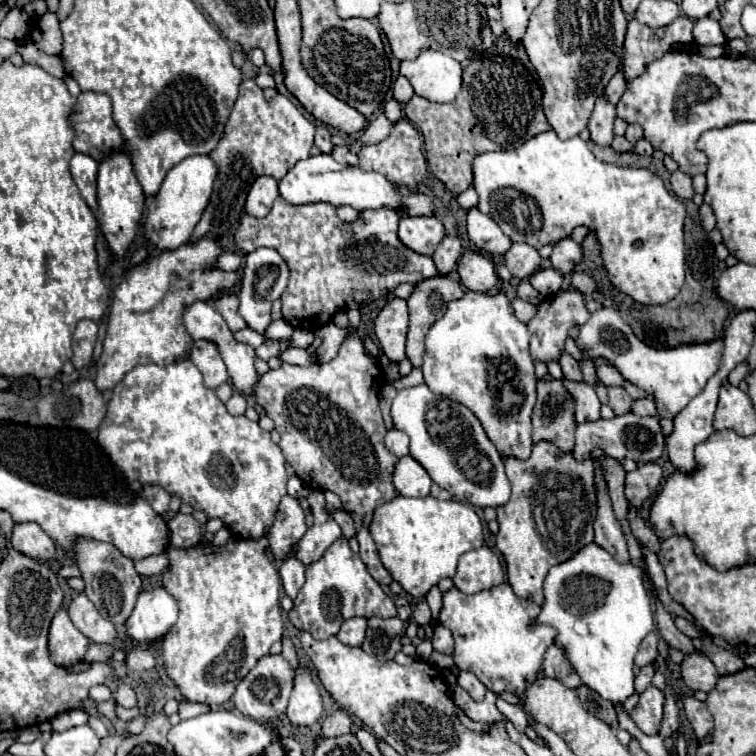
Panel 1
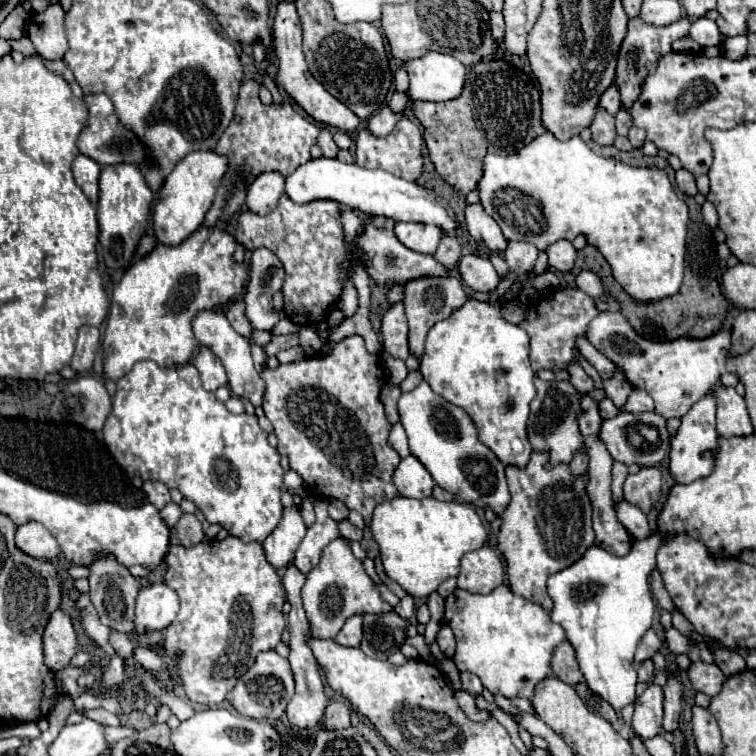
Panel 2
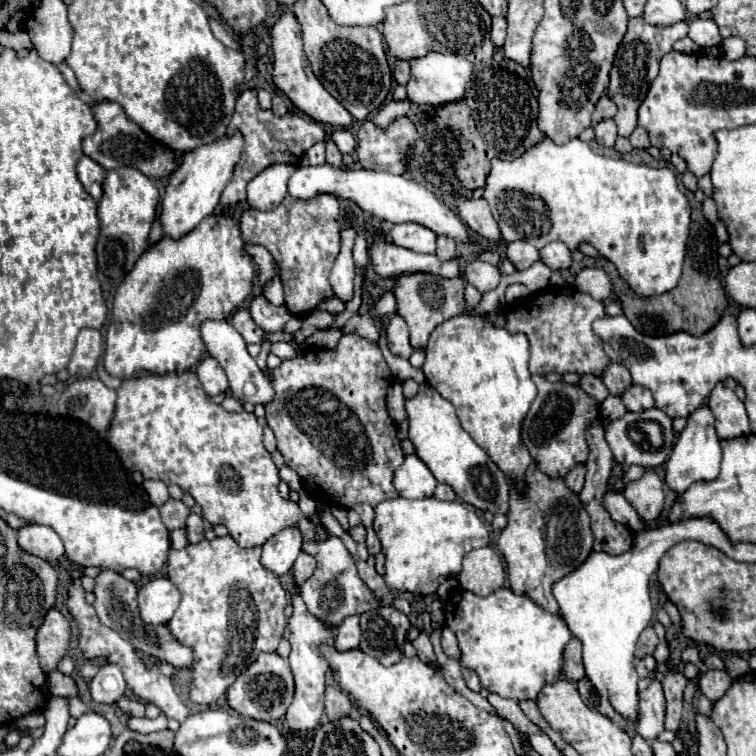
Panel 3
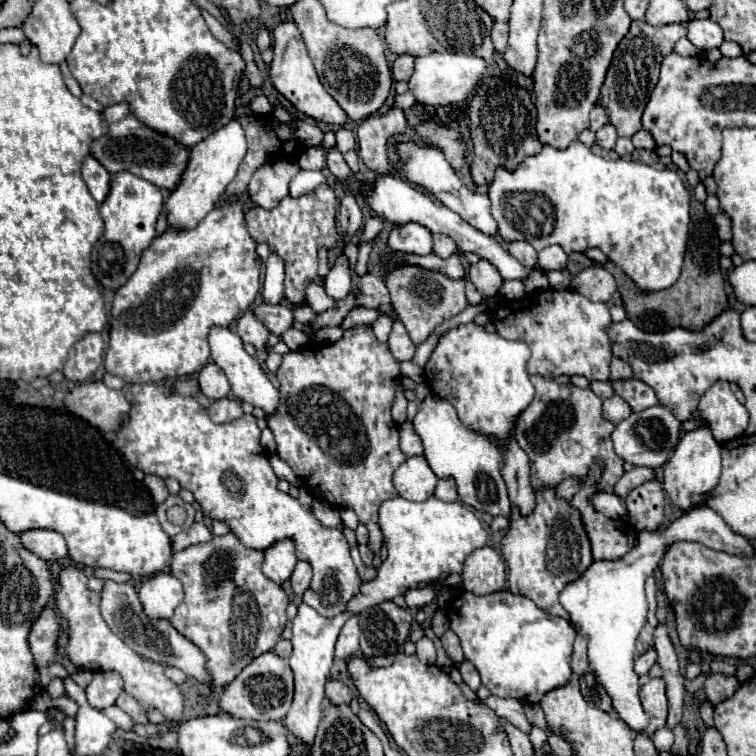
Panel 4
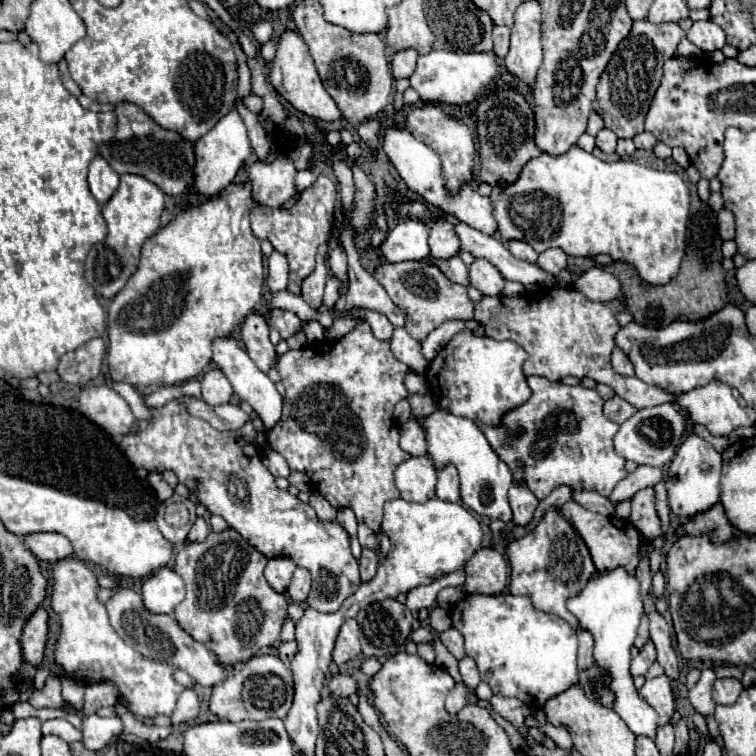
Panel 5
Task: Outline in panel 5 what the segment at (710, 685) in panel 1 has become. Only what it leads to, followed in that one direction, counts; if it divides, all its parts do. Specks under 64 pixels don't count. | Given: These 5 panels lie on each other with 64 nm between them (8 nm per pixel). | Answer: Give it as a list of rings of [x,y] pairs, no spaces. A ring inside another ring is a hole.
[[[736,678],[716,680],[714,682],[714,690],[712,690],[712,698],[714,698],[716,704],[724,704],[724,706],[726,704],[734,704],[742,690],[744,690],[744,686]]]

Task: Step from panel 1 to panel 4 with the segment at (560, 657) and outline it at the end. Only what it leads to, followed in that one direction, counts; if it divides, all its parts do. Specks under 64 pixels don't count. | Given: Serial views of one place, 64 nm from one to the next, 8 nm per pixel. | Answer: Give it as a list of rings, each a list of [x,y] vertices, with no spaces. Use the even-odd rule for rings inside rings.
[[[578,634],[576,636],[576,644],[574,644],[574,654],[572,654],[572,672],[576,676],[582,676],[584,672],[588,672],[588,640]]]

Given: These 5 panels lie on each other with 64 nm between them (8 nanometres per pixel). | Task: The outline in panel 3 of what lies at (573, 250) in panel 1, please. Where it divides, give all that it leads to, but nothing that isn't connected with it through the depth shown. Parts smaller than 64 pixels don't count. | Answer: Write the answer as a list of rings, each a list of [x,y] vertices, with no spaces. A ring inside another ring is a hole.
[[[552,242],[540,250],[540,260],[550,270],[566,270],[572,262],[572,252],[566,248],[566,244]]]

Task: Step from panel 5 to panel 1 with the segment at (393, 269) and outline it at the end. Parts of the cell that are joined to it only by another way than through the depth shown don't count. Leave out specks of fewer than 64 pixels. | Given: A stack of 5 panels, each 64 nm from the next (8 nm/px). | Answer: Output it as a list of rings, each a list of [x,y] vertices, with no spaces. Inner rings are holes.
[[[436,276],[422,280],[414,286],[412,296],[408,298],[408,312],[410,312],[410,328],[408,328],[408,342],[406,342],[406,356],[420,368],[422,354],[424,354],[424,338],[428,328],[436,322],[438,316],[444,316],[448,304],[452,300],[460,300],[464,290],[458,280],[452,276]]]

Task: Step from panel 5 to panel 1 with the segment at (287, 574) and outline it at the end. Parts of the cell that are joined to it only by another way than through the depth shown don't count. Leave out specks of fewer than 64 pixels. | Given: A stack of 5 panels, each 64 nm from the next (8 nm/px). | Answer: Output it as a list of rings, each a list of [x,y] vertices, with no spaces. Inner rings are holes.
[[[284,496],[280,502],[280,512],[276,514],[276,524],[268,532],[268,548],[276,560],[286,560],[294,546],[306,532],[304,510],[296,498]]]

